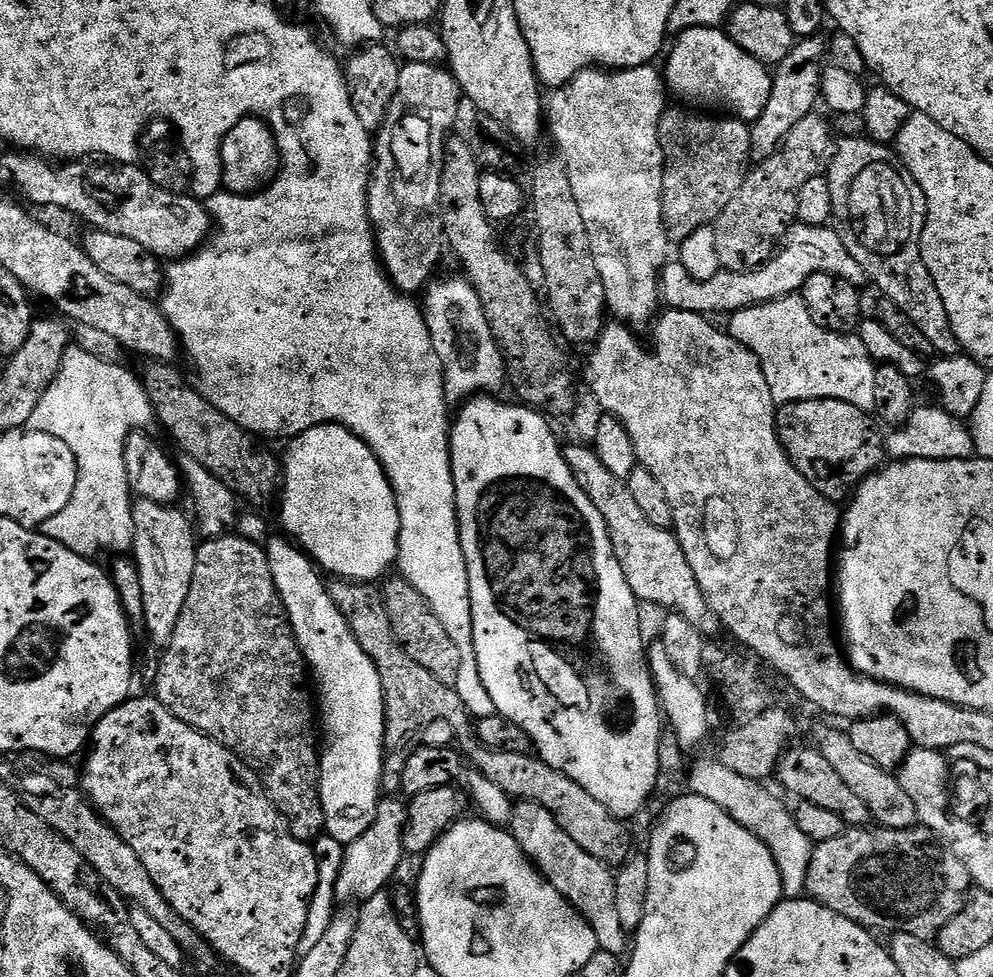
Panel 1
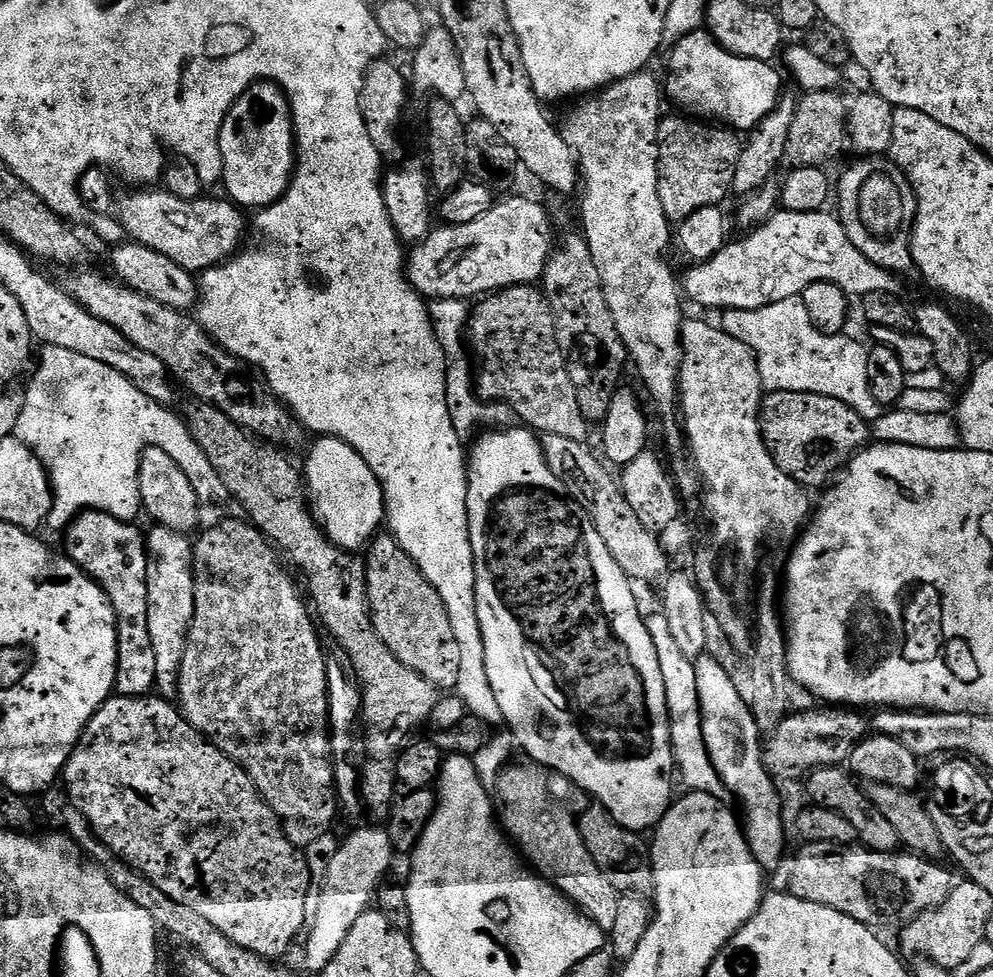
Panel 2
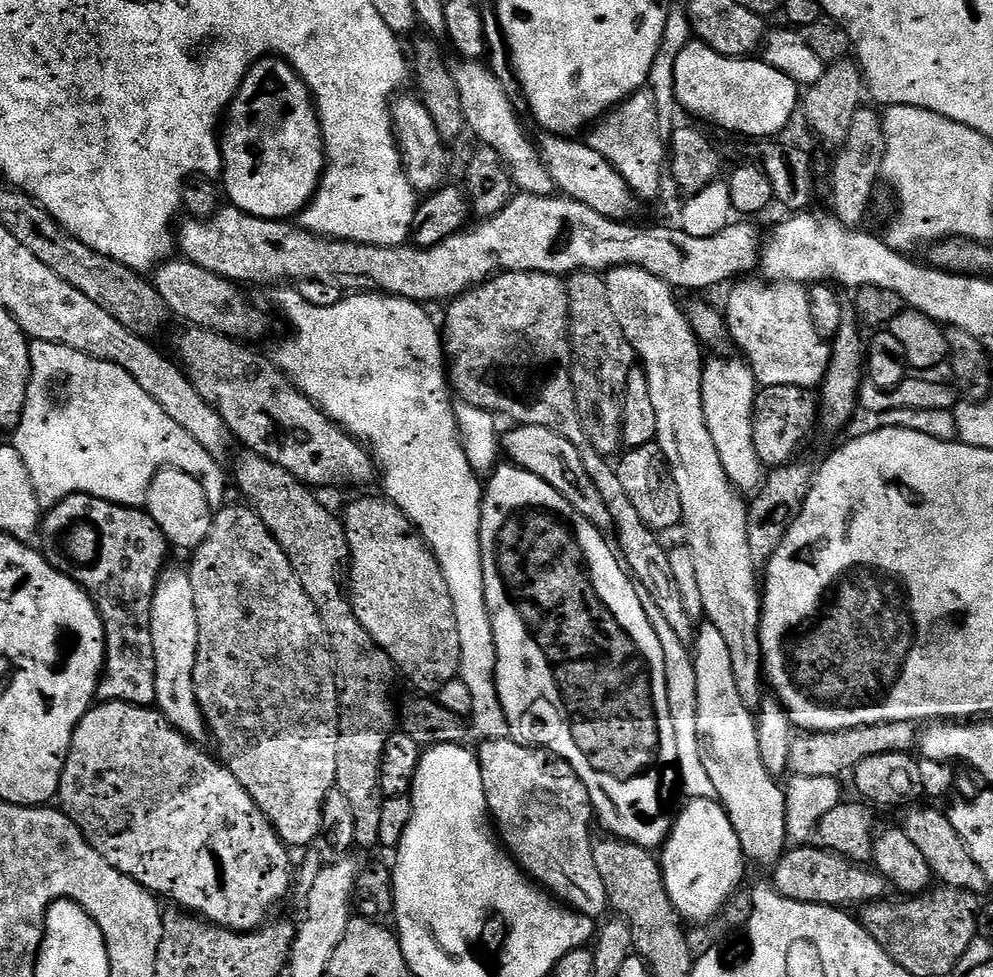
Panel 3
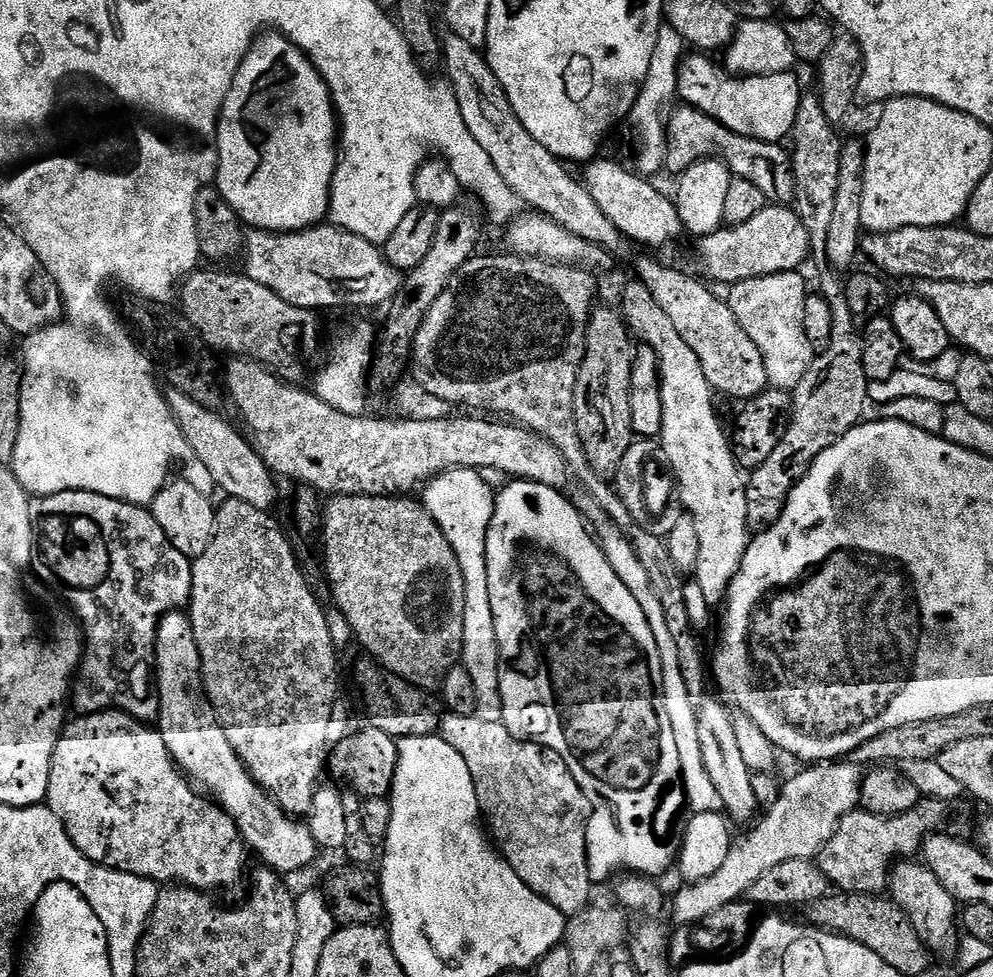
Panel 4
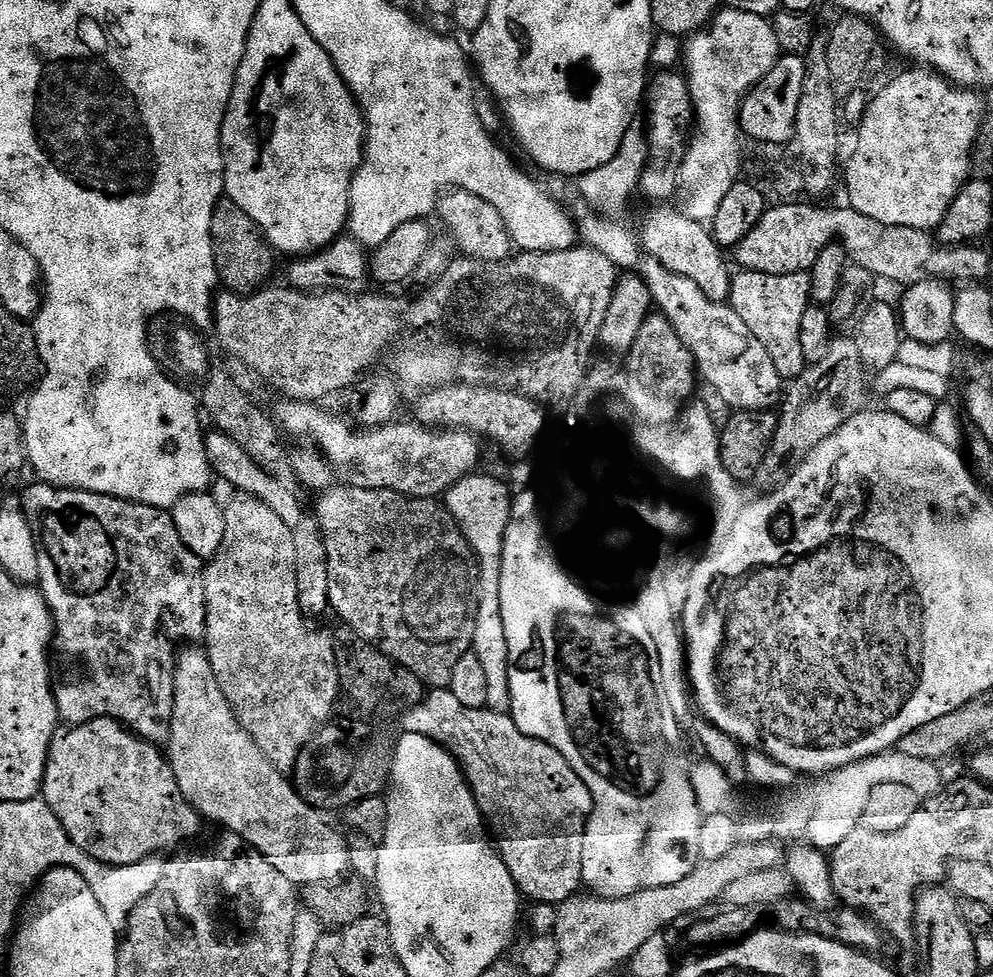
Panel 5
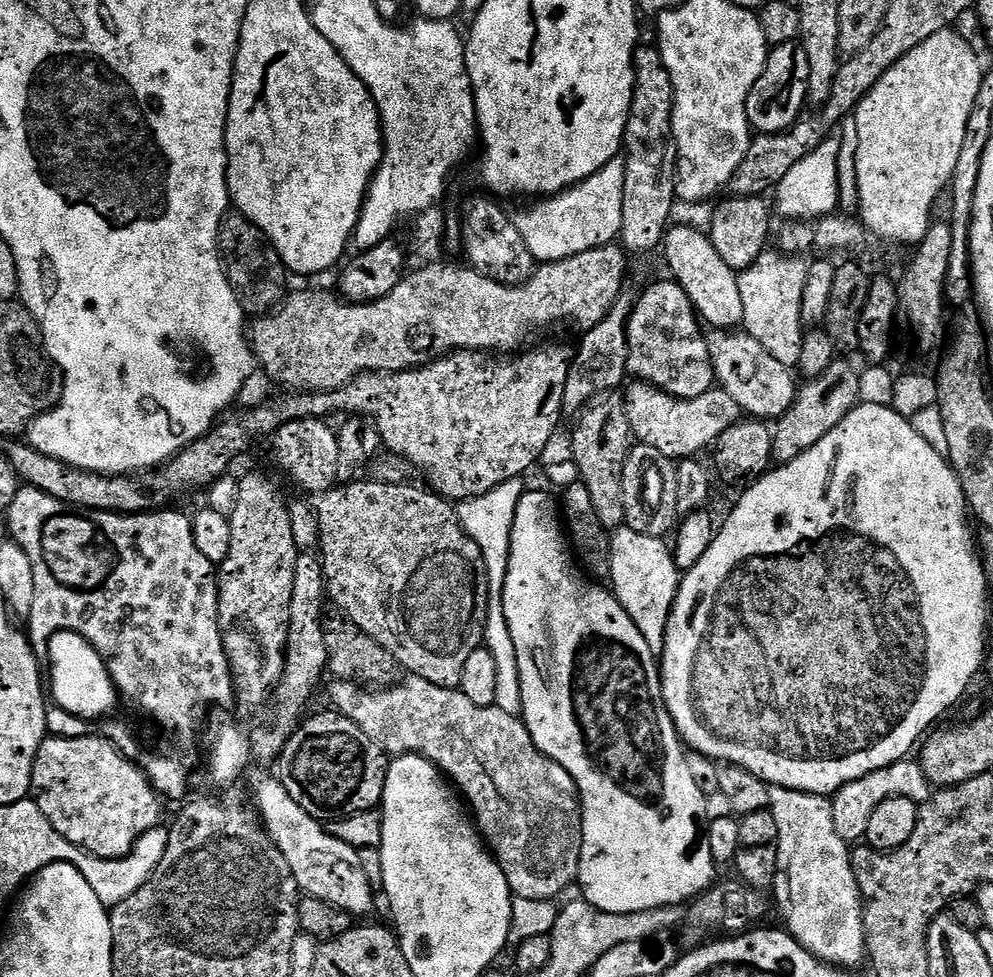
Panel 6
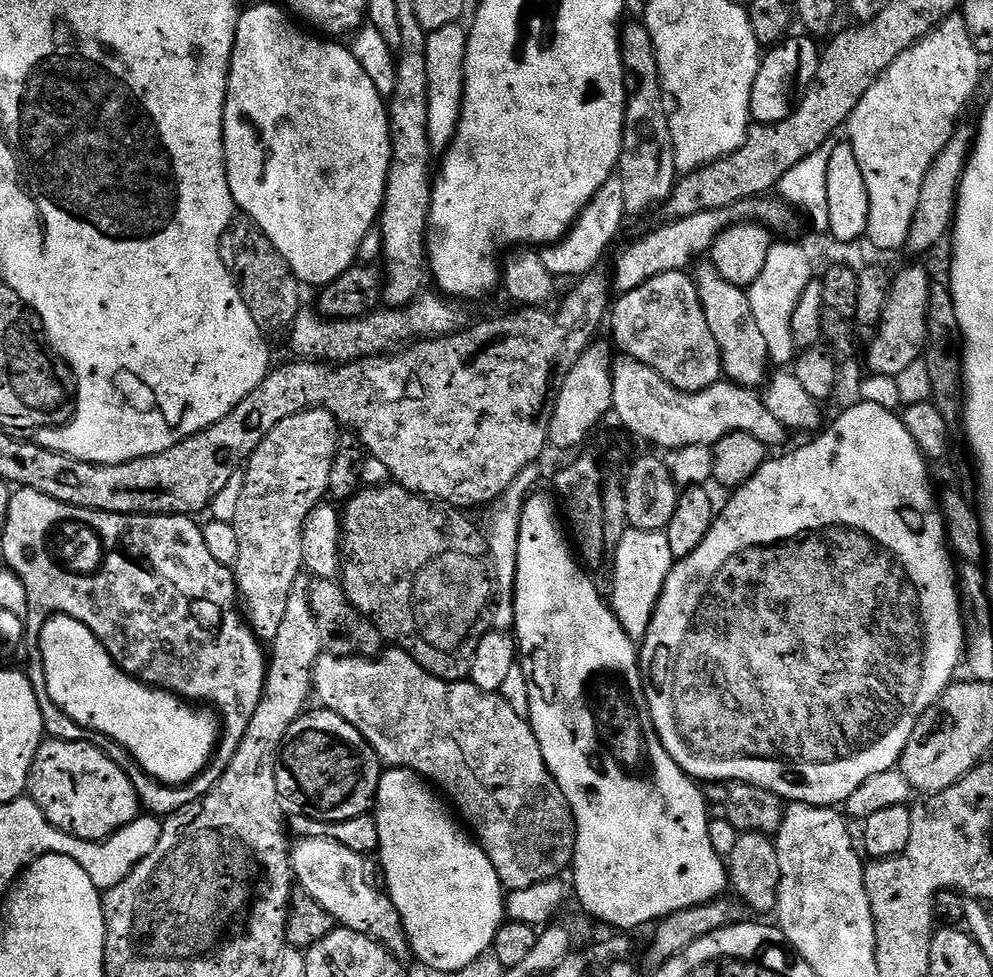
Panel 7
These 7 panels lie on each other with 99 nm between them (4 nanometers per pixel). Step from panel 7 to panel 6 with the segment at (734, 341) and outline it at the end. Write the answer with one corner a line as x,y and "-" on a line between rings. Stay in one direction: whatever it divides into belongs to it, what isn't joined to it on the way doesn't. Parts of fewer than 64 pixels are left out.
669,227
663,241
662,253
668,259
671,279
686,290
701,321
716,330
736,330
743,325
742,293
738,290
738,273
714,250
714,242
707,231
696,228

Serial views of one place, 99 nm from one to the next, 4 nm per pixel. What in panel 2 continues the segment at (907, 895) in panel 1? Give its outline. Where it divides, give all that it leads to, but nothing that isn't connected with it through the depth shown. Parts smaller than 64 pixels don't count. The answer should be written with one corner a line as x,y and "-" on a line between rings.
856,842
804,844
797,850
792,864
787,865
790,874
788,891
799,900
814,902
818,906
830,906
830,910
838,910
838,914
846,914
873,930
881,930
880,928
886,927
887,924
903,926
909,924
914,918
918,918
918,914
946,902
946,898
952,893
954,879
952,880
951,874
942,865
936,863
940,862
917,855
915,852
907,850
875,852

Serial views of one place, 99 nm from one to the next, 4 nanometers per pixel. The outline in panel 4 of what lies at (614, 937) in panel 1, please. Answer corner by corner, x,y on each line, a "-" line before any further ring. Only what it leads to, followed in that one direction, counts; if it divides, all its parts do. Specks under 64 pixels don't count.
445,715
440,721
439,735
450,742
462,758
466,758
466,766
470,766
470,774
474,778
481,817
514,874
518,874
518,878
522,878
534,894
546,898
546,902
553,904
565,917
576,916
589,907
593,903
594,881
590,878
586,830
592,817
592,803
586,798
582,786
578,786
574,774
570,774
570,766
566,766
564,759
541,744
516,740
504,723
486,722
476,715

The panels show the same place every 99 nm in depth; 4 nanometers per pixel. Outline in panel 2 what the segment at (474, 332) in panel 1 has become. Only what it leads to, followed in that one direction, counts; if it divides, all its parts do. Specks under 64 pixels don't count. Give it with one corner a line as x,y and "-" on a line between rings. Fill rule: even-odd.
458,299
433,301
429,305
432,327
447,358
447,406
454,430
463,443
471,443
477,435
476,430
497,424
507,423
513,419
514,413
504,401
484,401
475,389
474,368
466,347
467,324
470,319
469,305
-
476,432
476,433
475,433

